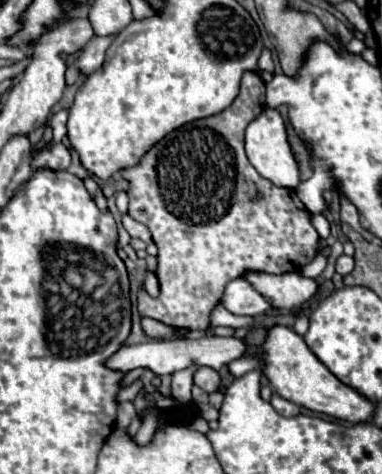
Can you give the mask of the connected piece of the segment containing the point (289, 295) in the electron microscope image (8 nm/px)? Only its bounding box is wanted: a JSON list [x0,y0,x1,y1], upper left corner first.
[246,273,318,309]

